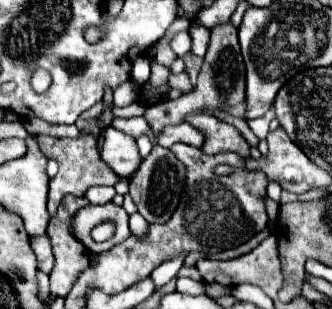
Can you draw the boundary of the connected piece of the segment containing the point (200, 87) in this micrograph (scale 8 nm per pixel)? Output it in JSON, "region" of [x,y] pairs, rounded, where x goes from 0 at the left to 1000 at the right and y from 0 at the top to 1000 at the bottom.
{"region":[[[684,68],[684,74],[648,81],[636,94],[636,139],[617,172],[617,197],[611,197],[611,217],[599,236],[593,282],[575,301],[563,301],[527,327],[443,346],[437,385],[449,392],[461,424],[479,424],[503,405],[551,398],[557,372],[569,372],[569,366],[587,366],[587,359],[642,366],[648,353],[666,353],[666,340],[708,340],[726,327],[738,327],[738,210],[732,210],[732,184],[726,184],[726,159],[720,159],[714,87],[696,81],[696,68]]]}

